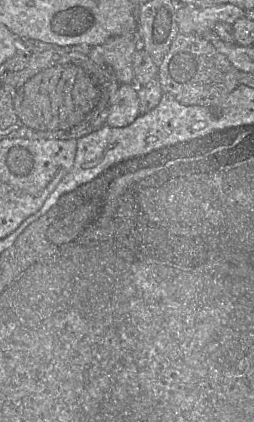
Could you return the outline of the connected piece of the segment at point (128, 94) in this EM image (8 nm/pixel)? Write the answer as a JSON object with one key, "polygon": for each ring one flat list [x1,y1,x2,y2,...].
{"polygon":[[122,84,110,106,106,125,126,127,139,115,138,87,135,84]]}

